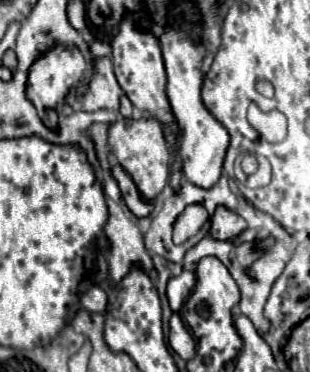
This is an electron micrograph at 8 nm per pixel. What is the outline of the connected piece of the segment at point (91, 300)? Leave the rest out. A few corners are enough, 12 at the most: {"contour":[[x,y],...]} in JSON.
{"contour":[[91,286],[81,296],[81,306],[89,312],[103,312],[107,292]]}

